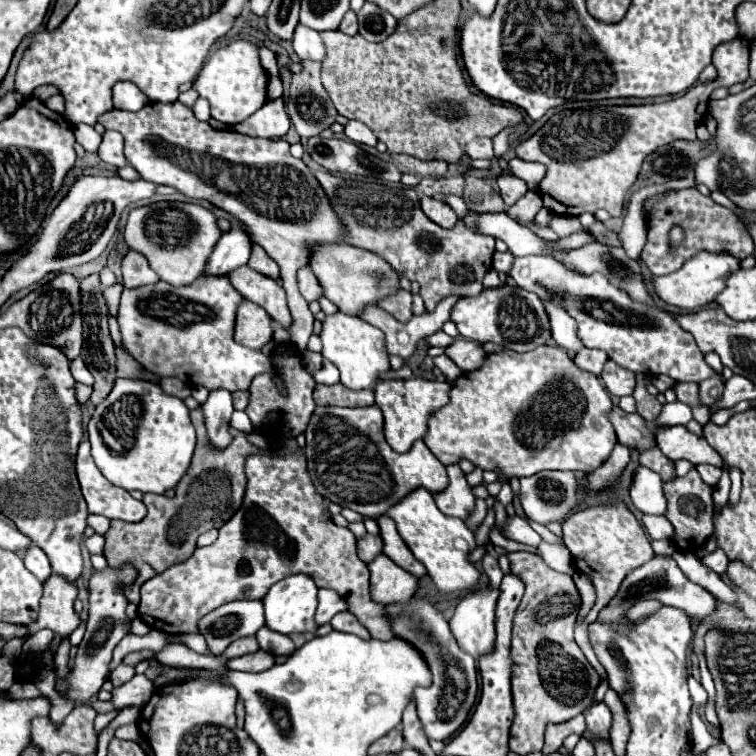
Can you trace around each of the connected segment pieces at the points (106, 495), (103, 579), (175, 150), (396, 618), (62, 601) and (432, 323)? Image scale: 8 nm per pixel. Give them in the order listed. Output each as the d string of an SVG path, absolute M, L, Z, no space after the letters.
M89 440L79 444L77 452L77 480L91 514L119 518L125 522L141 522L145 518L145 504L135 500L127 490L111 484L95 466Z
M123 564L121 568L105 568L105 570L93 570L91 580L89 580L89 620L87 620L87 630L85 638L77 648L77 662L75 668L69 674L69 692L65 694L67 698L75 700L77 704L85 704L93 694L97 694L103 686L103 682L109 676L109 662L113 648L117 642L129 634L129 618L125 614L125 608L129 604L125 596L125 588L131 586L137 580L137 568L131 564Z
M179 100L173 104L151 102L139 112L113 108L99 116L99 124L123 134L123 154L141 178L173 186L189 198L207 200L215 208L229 212L249 238L277 262L293 318L289 328L291 342L303 352L315 318L297 290L295 272L307 266L307 244L339 242L343 228L311 170L303 160L291 156L289 144L285 140L243 136L231 130L213 130L207 122L197 120L191 108Z
M415 594L407 602L387 604L385 614L391 620L393 634L409 642L425 658L433 674L433 682L429 688L415 688L417 712L423 722L425 734L429 740L447 740L465 724L477 700L477 692L479 692L477 660L459 648L443 614L425 598L419 598Z
M49 578L49 582L43 584L45 592L41 598L41 608L39 608L39 618L33 626L29 626L31 634L35 634L41 628L51 628L55 634L67 638L79 624L81 618L73 610L73 602L77 598L77 588L69 586L65 578Z
M459 296L443 298L435 306L433 312L423 312L419 316L413 316L405 324L397 322L391 314L387 314L379 306L365 306L363 320L373 324L373 326L377 326L379 330L383 330L383 334L387 338L387 352L389 354L397 354L401 358L409 358L415 352L415 346L417 346L419 340L423 340L429 334L441 330L443 322L449 320L451 308L455 306L457 300L459 300Z

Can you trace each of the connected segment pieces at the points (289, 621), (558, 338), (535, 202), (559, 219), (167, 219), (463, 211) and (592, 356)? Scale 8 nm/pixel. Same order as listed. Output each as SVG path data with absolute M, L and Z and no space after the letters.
M295 574L271 586L267 596L263 598L265 606L265 626L273 632L291 634L291 632L315 632L317 624L313 622L313 614L317 608L317 586L309 576Z
M541 300L541 302L551 322L553 340L571 354L579 352L583 346L581 340L577 338L577 322L567 314L565 308L561 308L559 302L549 302L549 300Z
M528 190L528 192L511 206L507 215L519 223L527 223L534 219L536 214L541 210L543 202L538 192Z
M551 214L551 220L549 220L549 228L555 230L561 238L565 236L571 236L575 232L581 232L583 226L579 224L577 218L573 216L557 216L557 214Z
M157 202L151 206L133 208L129 212L123 236L131 250L147 258L149 266L159 274L163 282L185 286L203 274L205 262L221 238L221 232L217 228L215 216L203 206L183 202Z
M448 195L446 202L453 208L459 218L463 218L469 211L469 208L461 197Z
M583 348L581 354L575 356L575 364L577 364L581 370L593 372L595 376L601 374L603 364L605 364L607 360L609 360L609 356L607 356L603 350L591 350L591 348Z

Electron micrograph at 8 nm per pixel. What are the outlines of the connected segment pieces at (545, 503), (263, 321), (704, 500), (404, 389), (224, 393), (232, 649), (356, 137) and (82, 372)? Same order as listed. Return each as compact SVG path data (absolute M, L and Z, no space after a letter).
M537 472L521 478L521 506L525 514L539 522L561 522L575 510L579 484L573 472Z
M243 300L237 306L235 340L247 348L263 348L267 342L271 342L273 328L269 314L261 306Z
M691 468L683 478L673 478L663 484L663 494L667 498L667 510L665 518L673 524L675 534L673 534L673 544L681 550L699 550L707 538L713 534L713 488L707 486L699 472Z
M411 376L407 380L381 380L375 386L375 404L385 416L385 438L395 452L407 452L415 440L425 436L427 420L449 400L449 382L433 382L421 376Z
M213 390L203 404L205 426L207 426L207 442L211 448L225 450L233 436L229 432L229 418L233 414L233 398L229 390Z
M247 636L247 638L239 638L235 640L225 652L223 652L223 658L237 658L237 656L243 656L243 654L253 654L257 652L259 646L257 646L257 640L255 636Z
M349 120L345 124L345 136L357 144L365 144L365 146L375 146L377 144L377 138L375 134L363 124L363 122L357 122L357 120Z
M75 358L75 360L71 362L71 374L73 374L73 378L75 378L77 382L87 384L87 386L93 386L93 376L89 374L89 370L87 370L87 366L83 364L81 358Z

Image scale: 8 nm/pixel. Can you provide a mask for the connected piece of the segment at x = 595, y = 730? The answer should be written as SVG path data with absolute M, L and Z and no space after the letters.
M601 702L601 704L591 704L591 708L585 712L585 720L587 720L587 730L583 732L583 736L589 742L595 740L611 740L609 730L611 730L611 712L609 708Z

